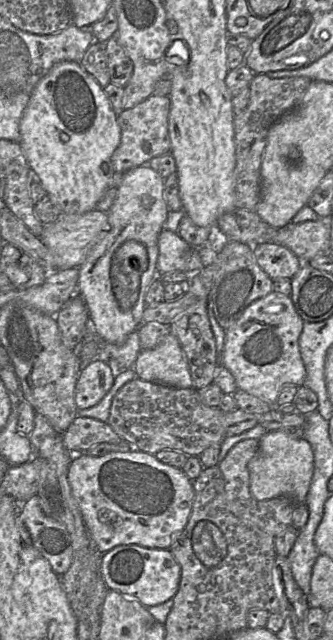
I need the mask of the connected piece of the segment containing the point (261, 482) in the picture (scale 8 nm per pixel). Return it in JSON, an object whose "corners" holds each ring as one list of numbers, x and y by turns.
{"corners":[[270,431,259,439,256,454,248,463,250,492,259,501,277,497,293,500,295,505,305,504,314,472,314,453,310,443,303,437,294,437,282,431]]}

